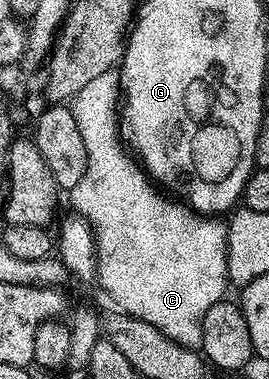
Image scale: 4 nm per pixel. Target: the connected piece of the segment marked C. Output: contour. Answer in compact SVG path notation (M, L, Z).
M113 71L92 78L84 90L75 94L72 107L76 126L84 138L84 147L88 149L88 170L84 170L84 178L80 178L78 185L69 189L68 196L74 203L73 211L85 217L93 228L98 253L97 283L102 283L103 290L122 307L119 309L125 315L156 326L156 330L180 346L198 350L202 346L204 314L227 295L227 225L220 224L216 218L201 218L189 207L166 204L162 197L154 194L155 189L136 166L134 169L131 157L120 143L120 116L116 111L119 98L120 80Z

